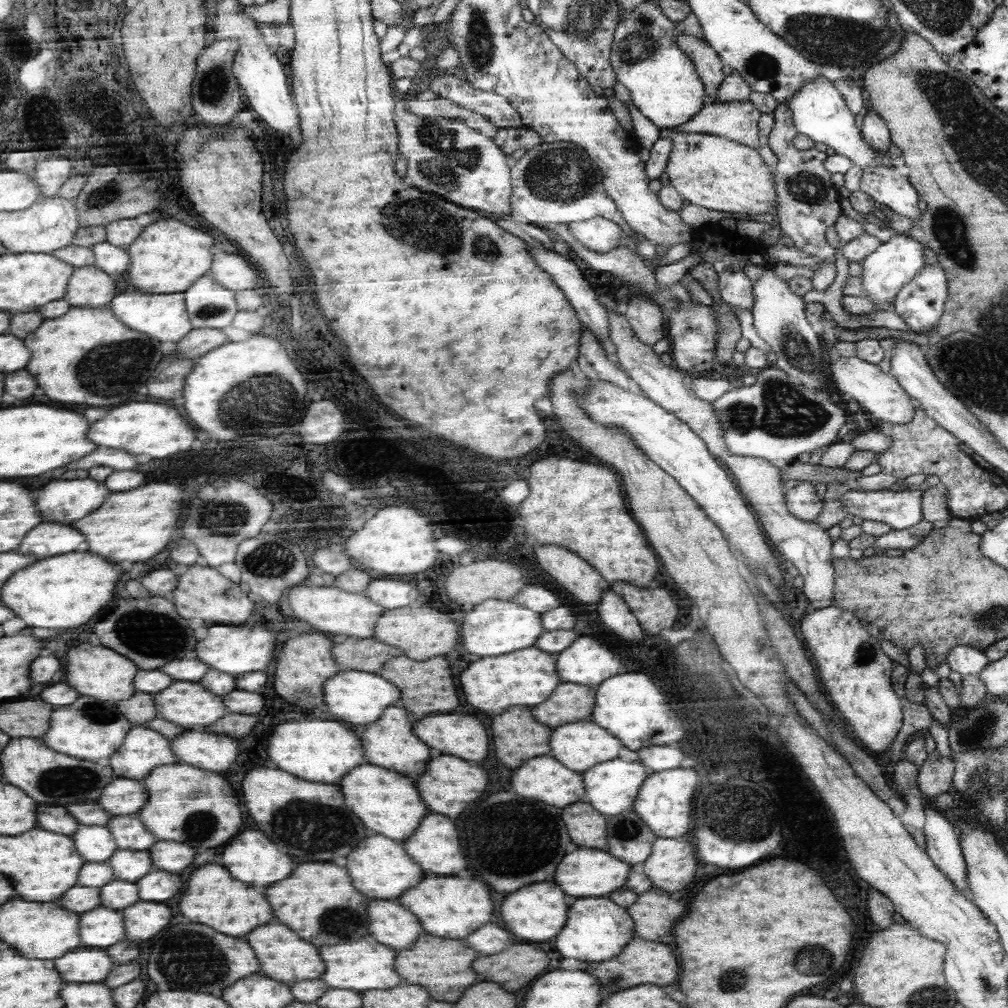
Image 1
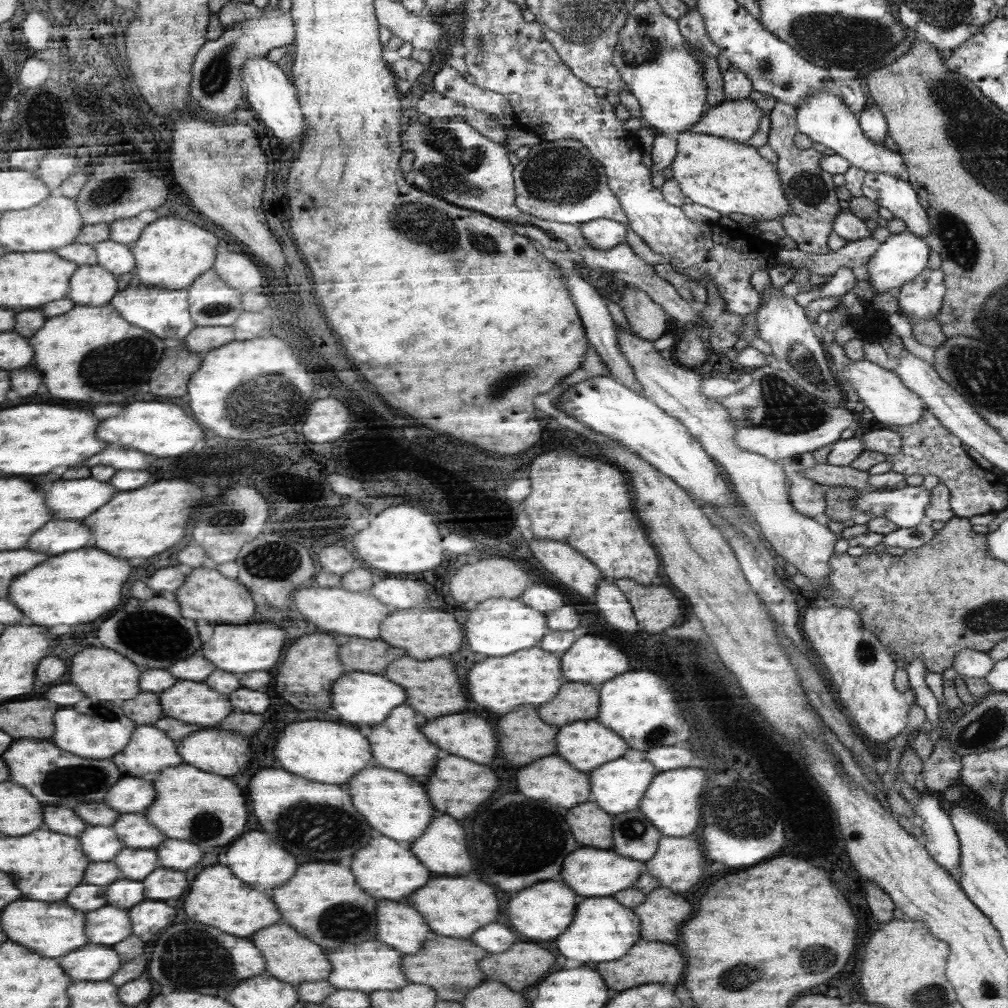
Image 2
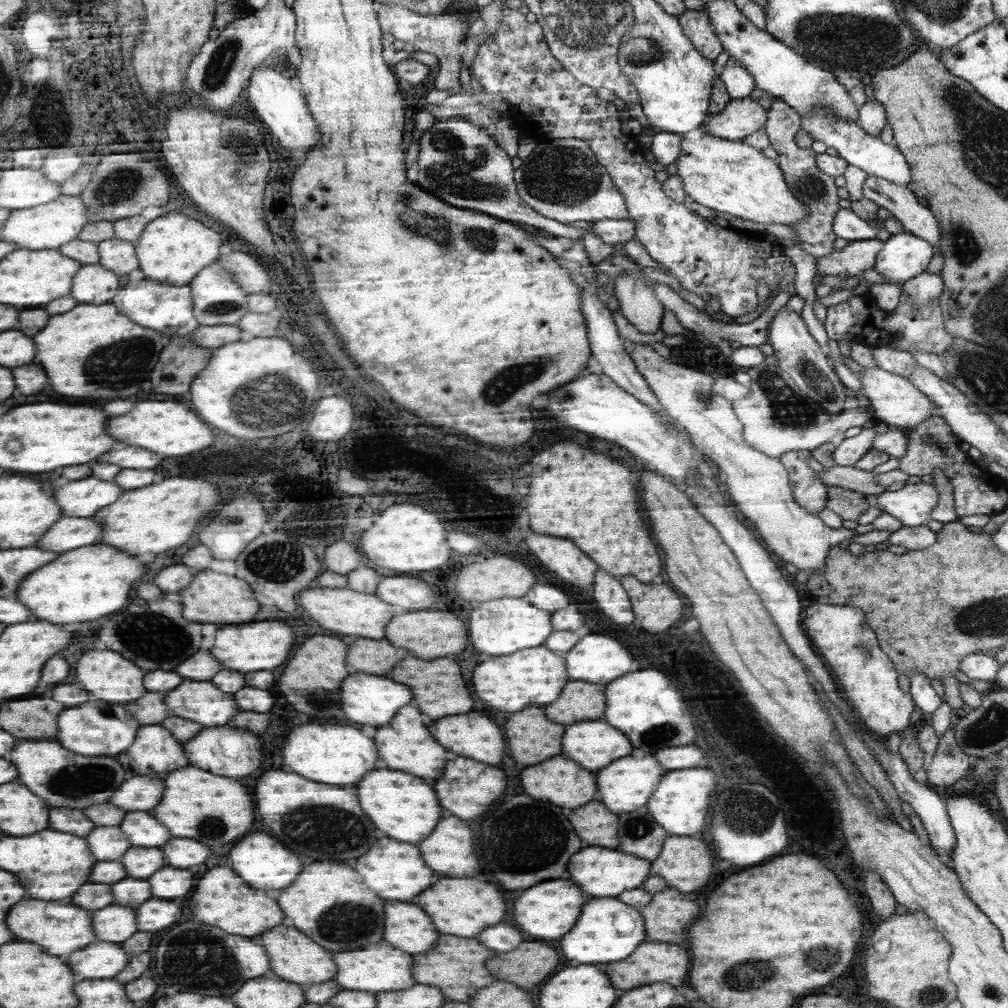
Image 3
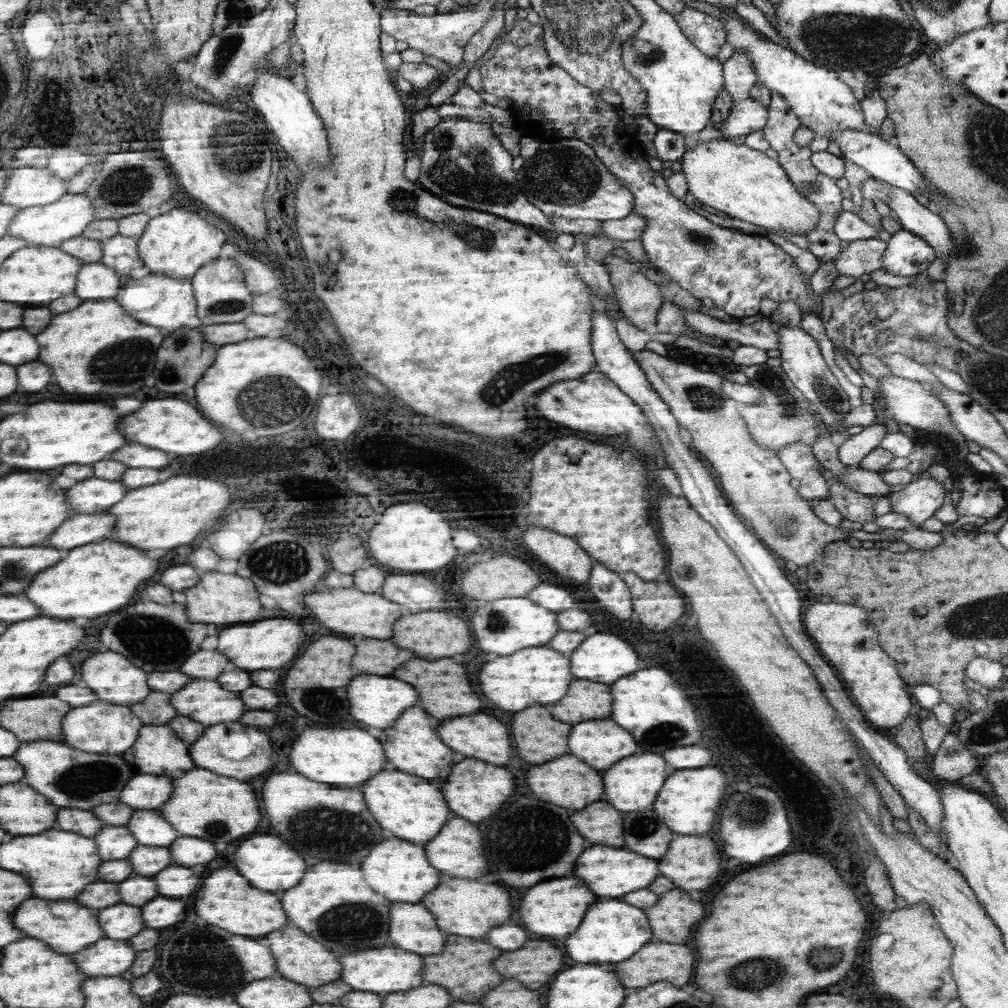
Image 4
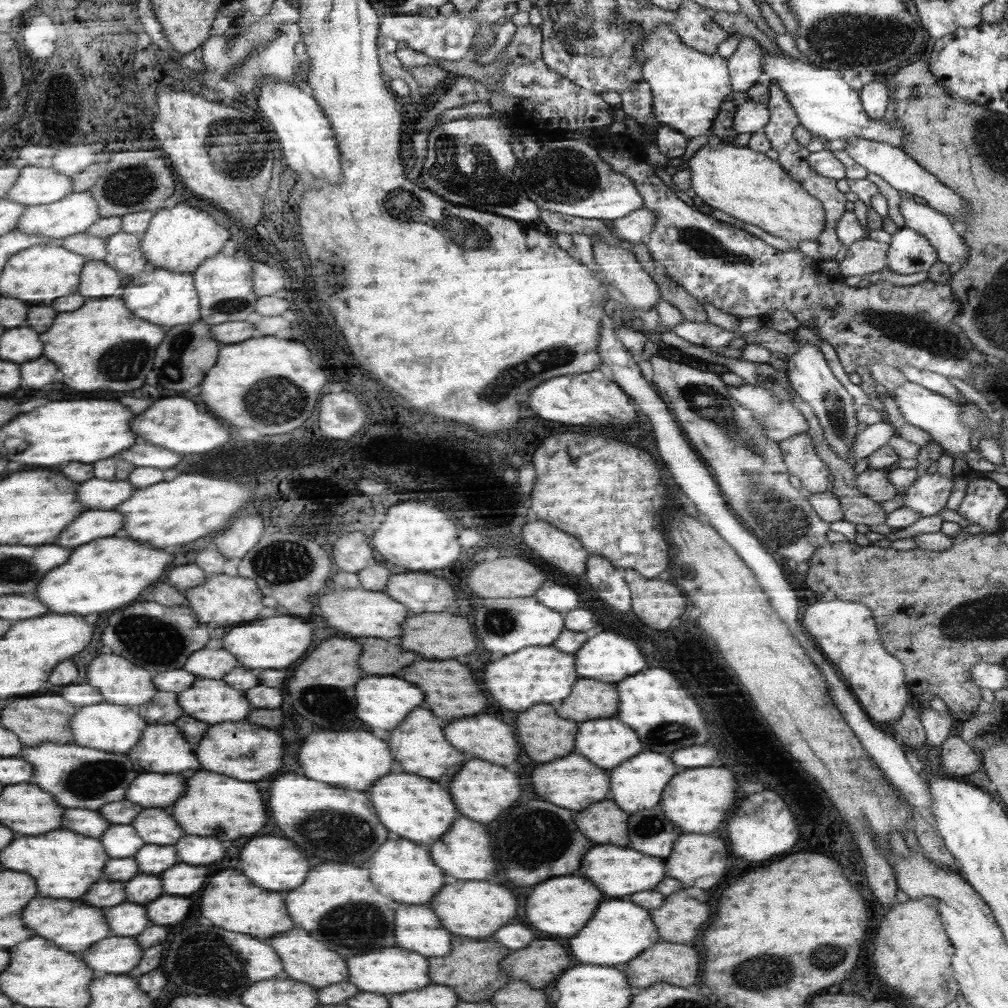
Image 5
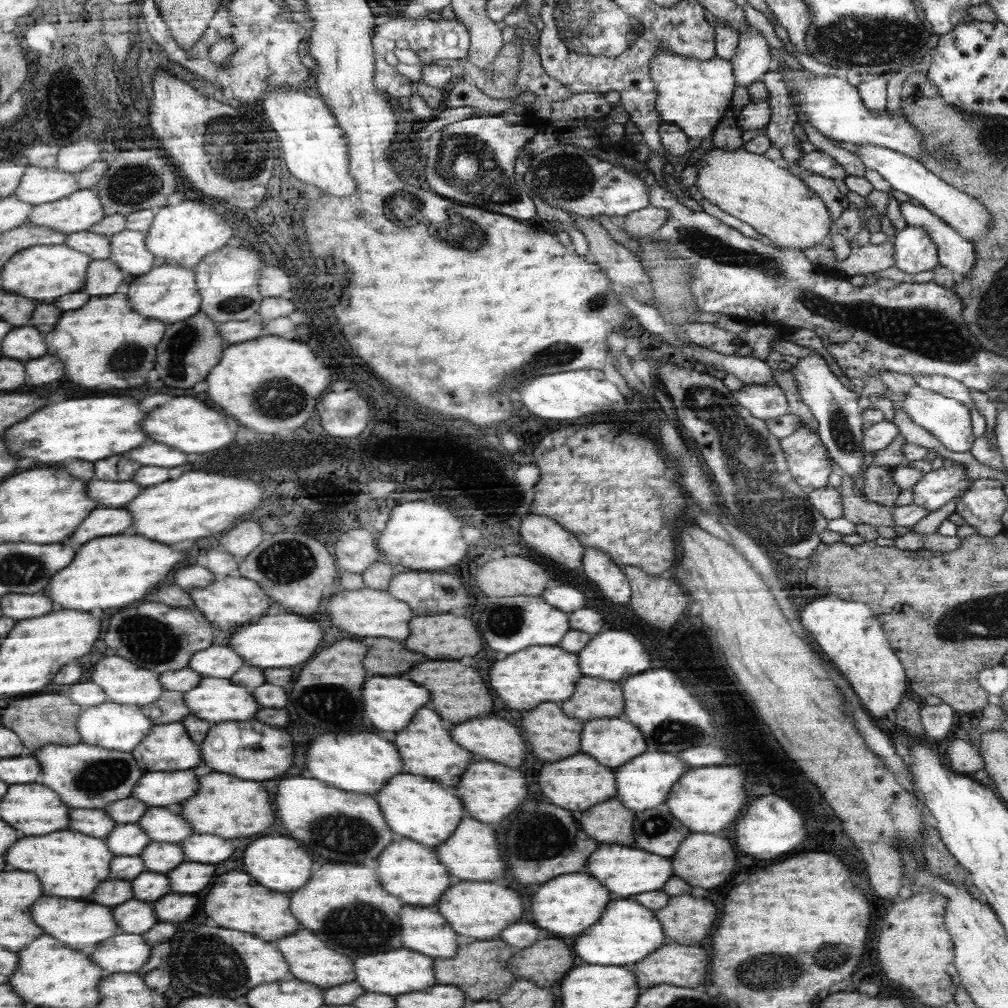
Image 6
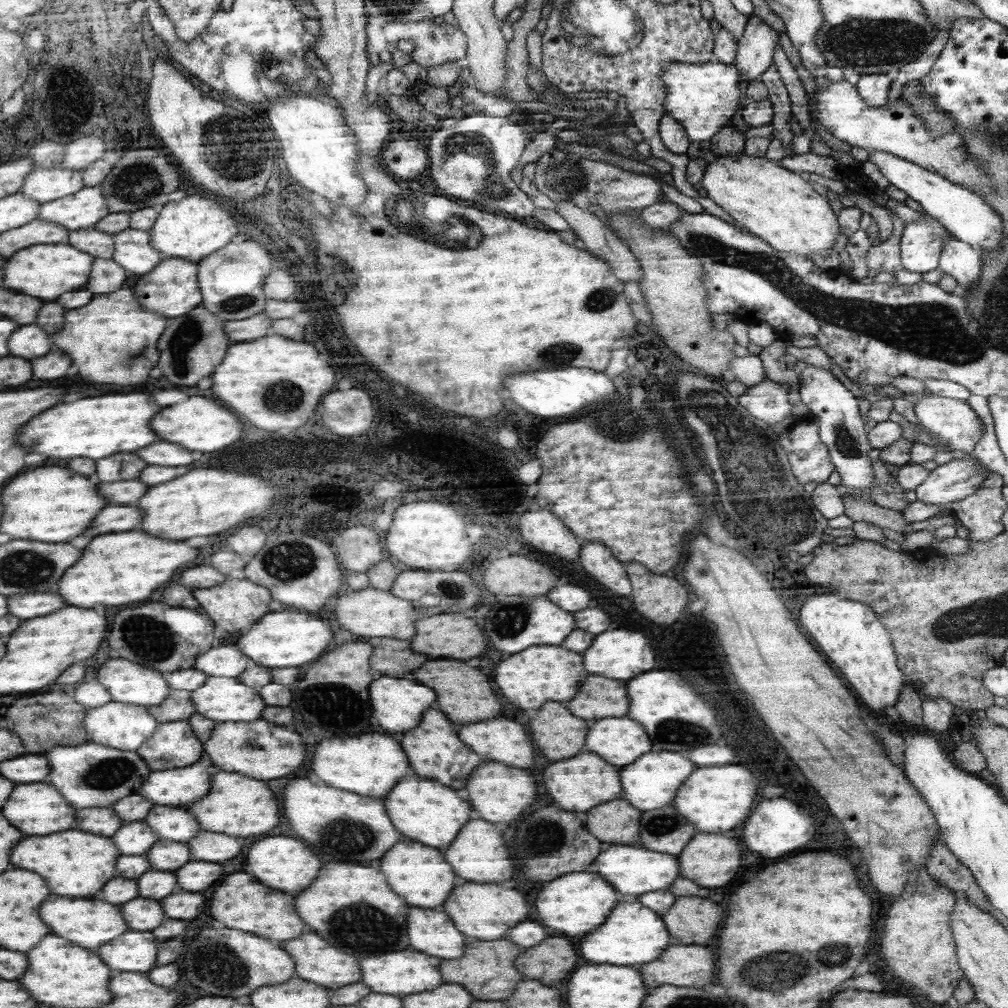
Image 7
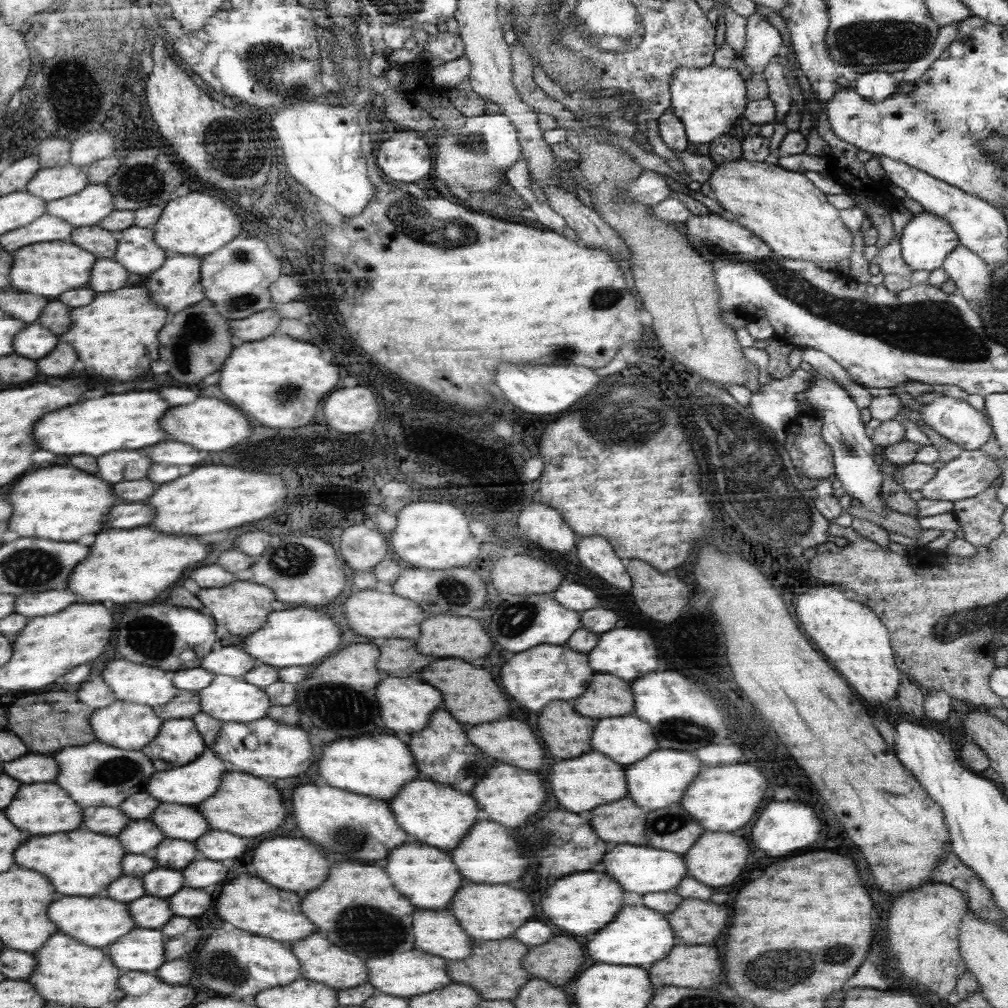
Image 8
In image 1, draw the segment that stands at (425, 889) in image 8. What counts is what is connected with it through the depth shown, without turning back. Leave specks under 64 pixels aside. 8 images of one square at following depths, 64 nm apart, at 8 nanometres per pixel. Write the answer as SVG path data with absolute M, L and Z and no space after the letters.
M378 834L364 840L364 844L360 844L360 848L352 852L352 856L348 856L348 862L344 868L352 872L352 880L356 880L356 888L360 888L364 896L382 898L382 900L398 898L404 890L416 886L424 876L418 864L414 864L410 856L404 852L404 842L392 840L387 836L378 836Z

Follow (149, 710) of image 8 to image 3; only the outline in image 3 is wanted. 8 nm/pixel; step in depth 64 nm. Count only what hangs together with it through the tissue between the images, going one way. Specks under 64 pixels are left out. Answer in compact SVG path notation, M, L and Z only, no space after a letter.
M90 698L77 707L68 707L64 716L60 716L59 738L57 741L64 748L82 756L112 756L117 757L135 742L135 736L140 728L136 720L122 704Z

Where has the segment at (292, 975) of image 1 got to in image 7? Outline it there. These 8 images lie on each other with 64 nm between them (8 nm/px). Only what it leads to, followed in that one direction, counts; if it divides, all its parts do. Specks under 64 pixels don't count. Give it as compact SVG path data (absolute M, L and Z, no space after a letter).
M314 932L298 936L296 940L286 940L284 949L287 952L292 952L297 970L300 970L296 974L300 974L300 978L304 978L304 980L312 980L316 984L324 984L324 988L332 988L332 990L340 988L340 986L346 986L346 984L354 984L354 982L360 980L360 968L358 968L356 958L346 954L346 952L340 952L334 946L330 946L324 938L320 938Z

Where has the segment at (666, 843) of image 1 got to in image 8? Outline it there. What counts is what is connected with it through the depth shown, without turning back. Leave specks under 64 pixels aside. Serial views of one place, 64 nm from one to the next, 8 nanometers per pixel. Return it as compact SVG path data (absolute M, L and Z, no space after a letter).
M704 832L696 840L696 846L690 848L690 852L686 852L684 860L688 860L688 868L692 868L692 878L696 878L706 886L718 888L718 886L728 886L738 878L744 864L748 862L748 850L750 850L748 840L740 836L728 832Z

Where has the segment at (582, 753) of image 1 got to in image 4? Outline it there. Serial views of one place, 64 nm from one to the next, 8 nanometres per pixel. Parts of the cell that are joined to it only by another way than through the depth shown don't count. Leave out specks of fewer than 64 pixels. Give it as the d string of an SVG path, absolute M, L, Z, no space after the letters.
M586 720L584 724L572 726L570 754L584 756L592 768L606 770L636 752L639 742L630 734L612 720Z

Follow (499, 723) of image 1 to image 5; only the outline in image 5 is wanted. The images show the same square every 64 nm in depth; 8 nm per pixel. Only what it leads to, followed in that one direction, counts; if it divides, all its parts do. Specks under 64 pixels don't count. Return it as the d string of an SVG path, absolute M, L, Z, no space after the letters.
M536 704L536 708L516 716L516 732L520 732L520 744L526 746L526 754L542 764L574 750L576 722L560 718L550 704Z

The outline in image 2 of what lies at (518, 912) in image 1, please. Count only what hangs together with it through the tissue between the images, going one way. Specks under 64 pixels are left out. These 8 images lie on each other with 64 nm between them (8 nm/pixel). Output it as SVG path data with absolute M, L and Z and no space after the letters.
M548 880L534 884L522 892L518 892L514 898L506 904L506 916L510 920L510 926L524 938L534 942L544 942L560 936L568 924L572 922L574 906L578 904L578 894L574 894L562 880Z

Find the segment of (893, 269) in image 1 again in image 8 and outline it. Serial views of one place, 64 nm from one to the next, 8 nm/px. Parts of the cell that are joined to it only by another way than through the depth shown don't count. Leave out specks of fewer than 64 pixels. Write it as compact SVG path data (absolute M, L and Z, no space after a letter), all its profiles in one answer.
M935 213L913 214L902 230L901 255L912 270L940 269L960 243L952 224Z

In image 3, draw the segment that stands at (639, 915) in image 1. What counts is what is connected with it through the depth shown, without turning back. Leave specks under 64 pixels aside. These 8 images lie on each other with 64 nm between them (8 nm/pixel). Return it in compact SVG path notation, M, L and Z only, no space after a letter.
M664 888L660 892L656 892L652 896L652 904L646 904L640 912L644 912L644 920L648 920L648 942L668 942L668 944L686 944L686 938L684 938L684 928L686 928L686 922L690 918L690 924L698 918L700 914L700 906L692 900L686 898L686 894L678 892L678 890L672 890L672 888Z

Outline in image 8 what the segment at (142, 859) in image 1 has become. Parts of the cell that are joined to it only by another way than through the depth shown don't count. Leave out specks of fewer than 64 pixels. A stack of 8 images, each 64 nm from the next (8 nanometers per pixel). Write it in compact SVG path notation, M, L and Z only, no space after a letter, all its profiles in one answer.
M165 838L156 847L154 860L158 862L158 867L182 870L195 862L194 858L198 856L196 852L199 849L194 846L194 841Z

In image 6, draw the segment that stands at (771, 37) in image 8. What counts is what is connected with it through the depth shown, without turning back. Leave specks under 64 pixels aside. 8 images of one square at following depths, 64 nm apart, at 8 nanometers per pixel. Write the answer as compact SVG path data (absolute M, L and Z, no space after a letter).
M750 26L746 33L740 33L736 55L731 59L735 68L736 86L748 87L762 80L774 66L770 47L764 36Z

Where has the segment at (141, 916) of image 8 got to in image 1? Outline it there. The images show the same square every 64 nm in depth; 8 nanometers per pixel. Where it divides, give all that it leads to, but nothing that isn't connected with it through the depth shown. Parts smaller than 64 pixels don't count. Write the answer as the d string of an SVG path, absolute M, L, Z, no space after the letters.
M99 906L81 915L80 933L82 946L107 949L126 938L124 916L121 911Z

